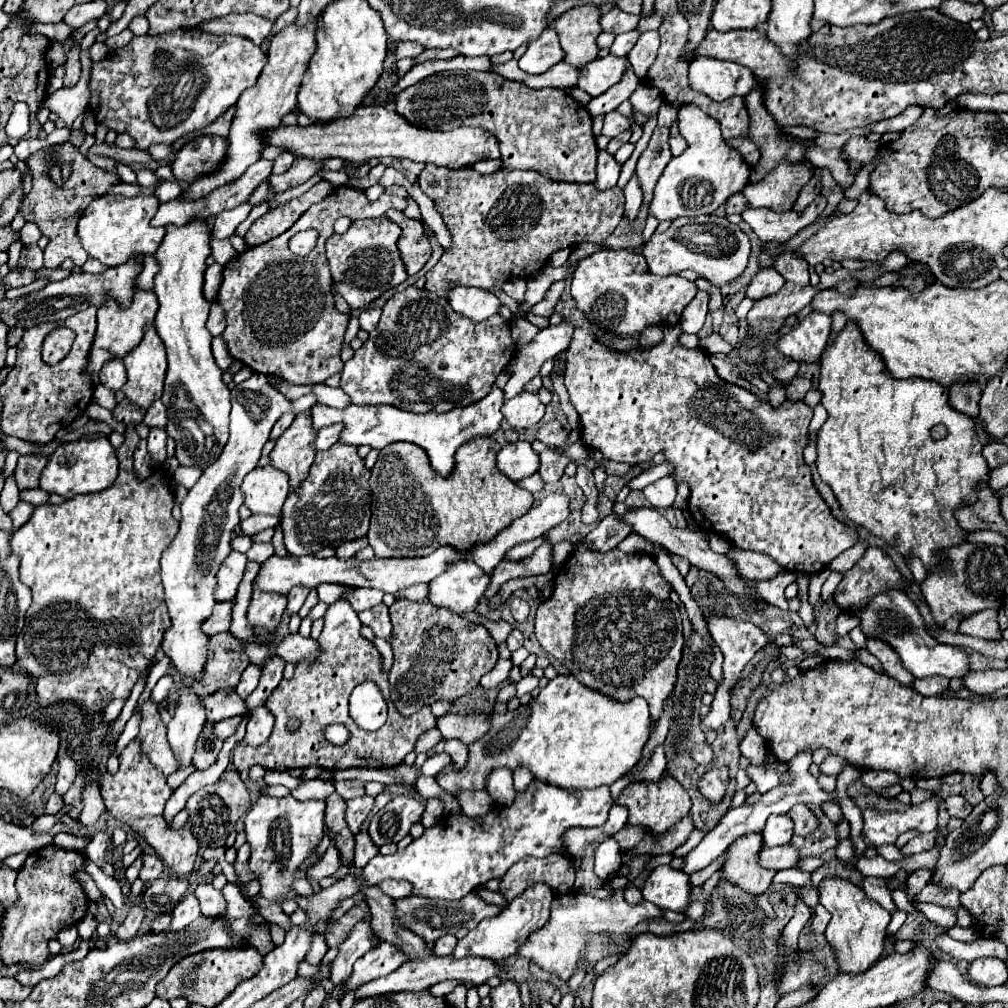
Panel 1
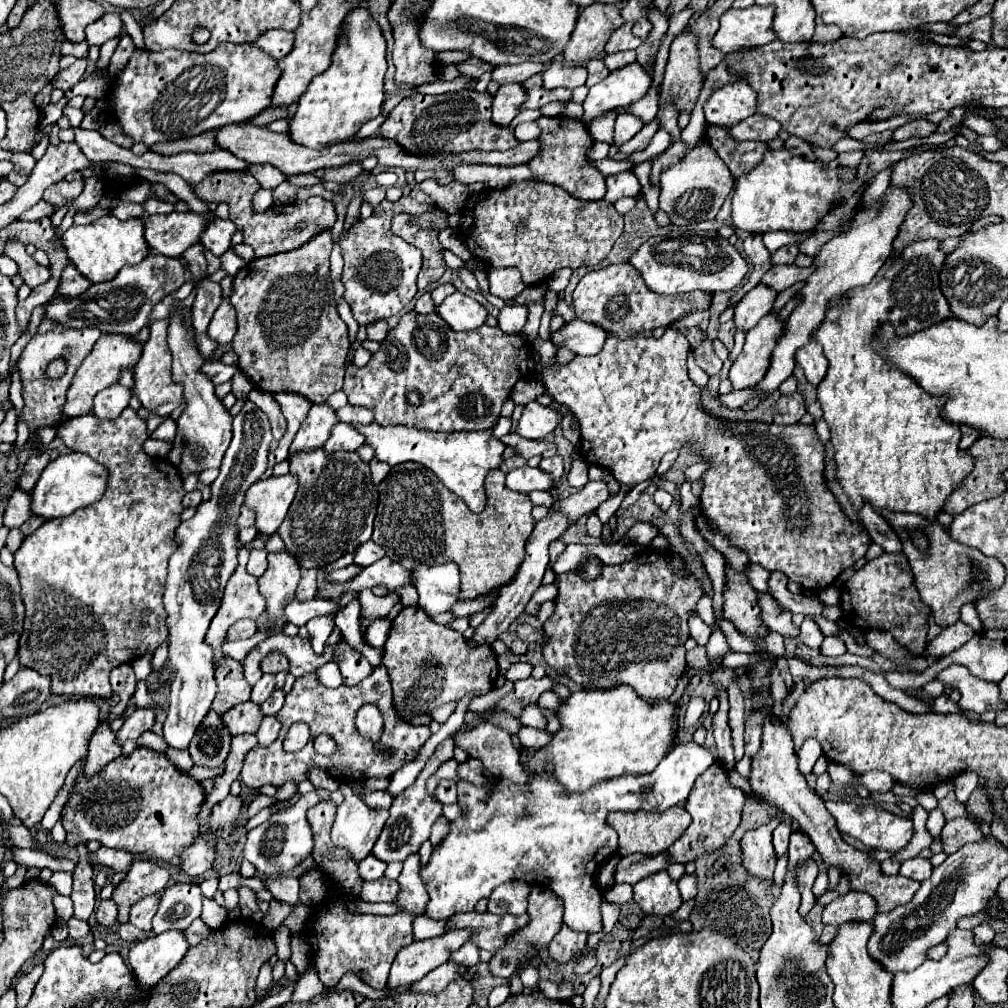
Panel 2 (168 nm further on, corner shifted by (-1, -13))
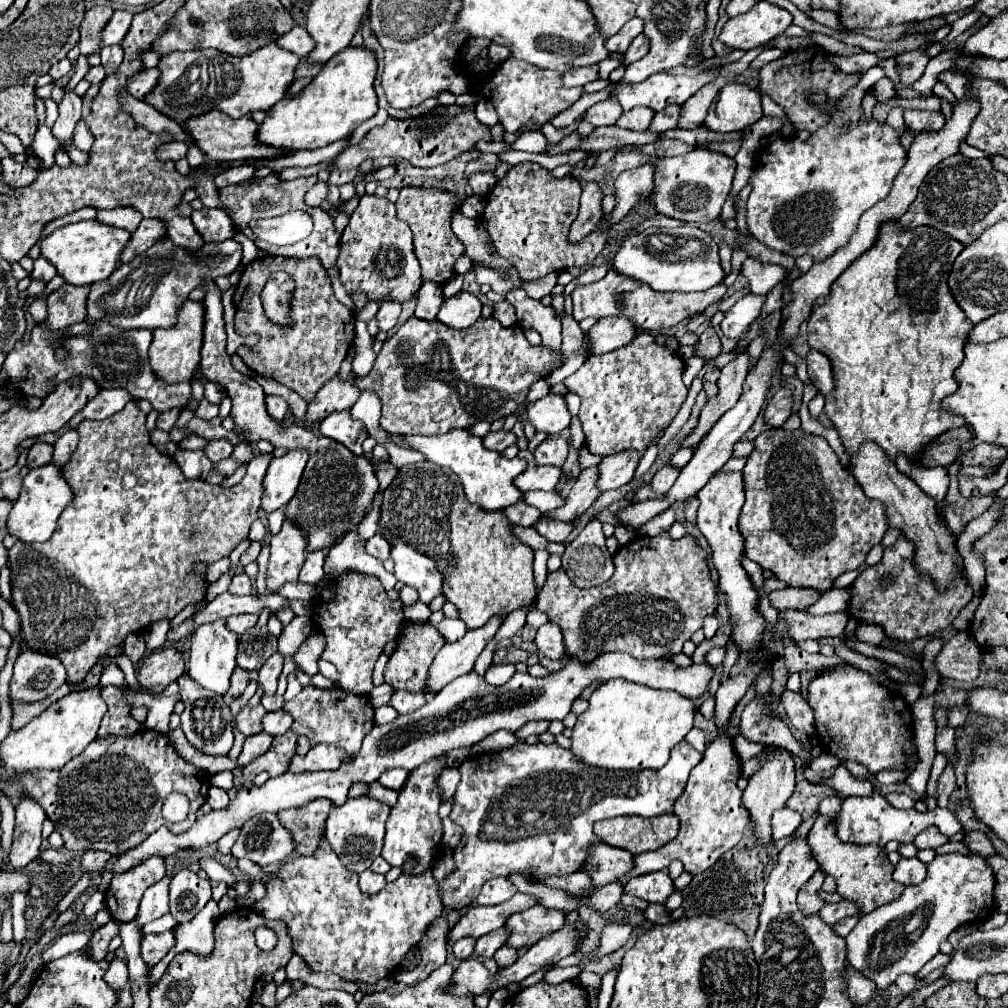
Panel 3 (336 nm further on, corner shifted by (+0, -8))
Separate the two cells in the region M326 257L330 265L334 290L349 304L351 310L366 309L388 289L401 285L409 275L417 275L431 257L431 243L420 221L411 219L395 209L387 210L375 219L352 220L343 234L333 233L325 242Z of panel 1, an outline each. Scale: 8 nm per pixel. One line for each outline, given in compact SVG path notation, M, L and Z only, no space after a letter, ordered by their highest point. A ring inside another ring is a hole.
M395 209L387 210L388 219L398 223L402 229L398 240L400 255L406 265L407 274L417 275L431 257L431 243L420 221L411 219Z
M382 215L382 217L376 217L375 219L352 220L345 233L333 233L325 242L326 257L330 265L334 290L347 301L351 310L366 309L370 303L381 297L388 289L401 285L409 277L398 246L401 232L402 229L399 228L398 223Z

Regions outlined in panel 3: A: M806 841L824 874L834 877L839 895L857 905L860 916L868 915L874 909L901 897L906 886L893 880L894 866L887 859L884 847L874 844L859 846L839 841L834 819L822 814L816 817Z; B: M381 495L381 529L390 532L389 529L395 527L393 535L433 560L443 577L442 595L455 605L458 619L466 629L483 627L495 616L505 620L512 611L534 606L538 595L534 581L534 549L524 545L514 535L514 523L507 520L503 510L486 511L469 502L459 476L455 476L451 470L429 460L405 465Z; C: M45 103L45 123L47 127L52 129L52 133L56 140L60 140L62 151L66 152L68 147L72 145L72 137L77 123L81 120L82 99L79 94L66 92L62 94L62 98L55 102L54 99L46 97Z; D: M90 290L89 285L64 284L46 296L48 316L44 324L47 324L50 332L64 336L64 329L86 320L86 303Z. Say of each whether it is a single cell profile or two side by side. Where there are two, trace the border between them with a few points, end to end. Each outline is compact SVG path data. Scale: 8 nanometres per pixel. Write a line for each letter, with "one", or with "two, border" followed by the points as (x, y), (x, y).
A: one
B: one
C: two, border (56, 102), (58, 115), (52, 128)
D: one

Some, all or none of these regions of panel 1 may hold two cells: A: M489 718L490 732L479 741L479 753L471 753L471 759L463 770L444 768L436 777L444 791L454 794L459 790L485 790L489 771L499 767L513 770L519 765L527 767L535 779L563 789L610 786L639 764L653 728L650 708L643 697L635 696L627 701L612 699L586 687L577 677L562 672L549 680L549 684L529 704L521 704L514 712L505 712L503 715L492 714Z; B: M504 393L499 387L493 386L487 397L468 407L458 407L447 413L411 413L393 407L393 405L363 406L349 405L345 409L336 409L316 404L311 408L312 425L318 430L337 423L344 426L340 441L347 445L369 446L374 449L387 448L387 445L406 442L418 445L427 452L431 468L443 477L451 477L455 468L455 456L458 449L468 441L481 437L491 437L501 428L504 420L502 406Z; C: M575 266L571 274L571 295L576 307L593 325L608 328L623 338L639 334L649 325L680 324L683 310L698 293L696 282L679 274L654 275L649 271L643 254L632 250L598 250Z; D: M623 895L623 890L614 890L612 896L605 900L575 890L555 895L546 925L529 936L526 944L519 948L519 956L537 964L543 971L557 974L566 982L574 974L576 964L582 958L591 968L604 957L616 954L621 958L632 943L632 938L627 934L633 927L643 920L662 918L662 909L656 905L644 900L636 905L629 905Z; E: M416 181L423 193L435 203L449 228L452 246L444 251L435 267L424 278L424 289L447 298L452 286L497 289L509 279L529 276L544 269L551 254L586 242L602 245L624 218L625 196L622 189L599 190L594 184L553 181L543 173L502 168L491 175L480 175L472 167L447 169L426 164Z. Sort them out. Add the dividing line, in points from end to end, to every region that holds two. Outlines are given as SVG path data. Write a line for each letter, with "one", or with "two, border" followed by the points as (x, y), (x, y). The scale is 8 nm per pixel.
A: one
B: one
C: one
D: one
E: one

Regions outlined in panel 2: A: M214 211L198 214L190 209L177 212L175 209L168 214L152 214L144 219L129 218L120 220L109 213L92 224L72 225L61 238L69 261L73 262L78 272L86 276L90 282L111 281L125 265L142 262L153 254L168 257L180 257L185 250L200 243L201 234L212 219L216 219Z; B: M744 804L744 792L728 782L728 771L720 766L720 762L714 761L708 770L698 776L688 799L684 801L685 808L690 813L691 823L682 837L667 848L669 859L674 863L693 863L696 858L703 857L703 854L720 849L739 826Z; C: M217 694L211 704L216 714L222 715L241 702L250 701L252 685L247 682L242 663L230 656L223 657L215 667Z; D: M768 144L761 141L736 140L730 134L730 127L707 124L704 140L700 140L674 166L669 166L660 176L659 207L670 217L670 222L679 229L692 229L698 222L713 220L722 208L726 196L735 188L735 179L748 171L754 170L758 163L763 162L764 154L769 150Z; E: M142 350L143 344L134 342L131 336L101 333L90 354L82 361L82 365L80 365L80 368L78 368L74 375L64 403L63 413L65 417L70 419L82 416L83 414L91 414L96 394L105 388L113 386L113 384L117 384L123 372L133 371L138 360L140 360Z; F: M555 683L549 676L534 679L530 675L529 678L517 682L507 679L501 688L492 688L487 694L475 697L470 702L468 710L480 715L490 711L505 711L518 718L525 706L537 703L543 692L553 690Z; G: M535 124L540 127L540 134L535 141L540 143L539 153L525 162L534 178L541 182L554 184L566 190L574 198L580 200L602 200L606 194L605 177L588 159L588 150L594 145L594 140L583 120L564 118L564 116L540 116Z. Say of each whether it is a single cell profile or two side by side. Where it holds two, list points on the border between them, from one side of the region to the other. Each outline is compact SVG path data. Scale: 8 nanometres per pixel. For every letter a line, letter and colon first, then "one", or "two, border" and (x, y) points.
A: two, border (144, 219), (143, 238), (150, 252)
B: one
C: one
D: two, border (703, 140), (716, 152), (735, 178)
E: one
F: two, border (513, 682), (513, 686), (496, 703), (492, 710)
G: one

